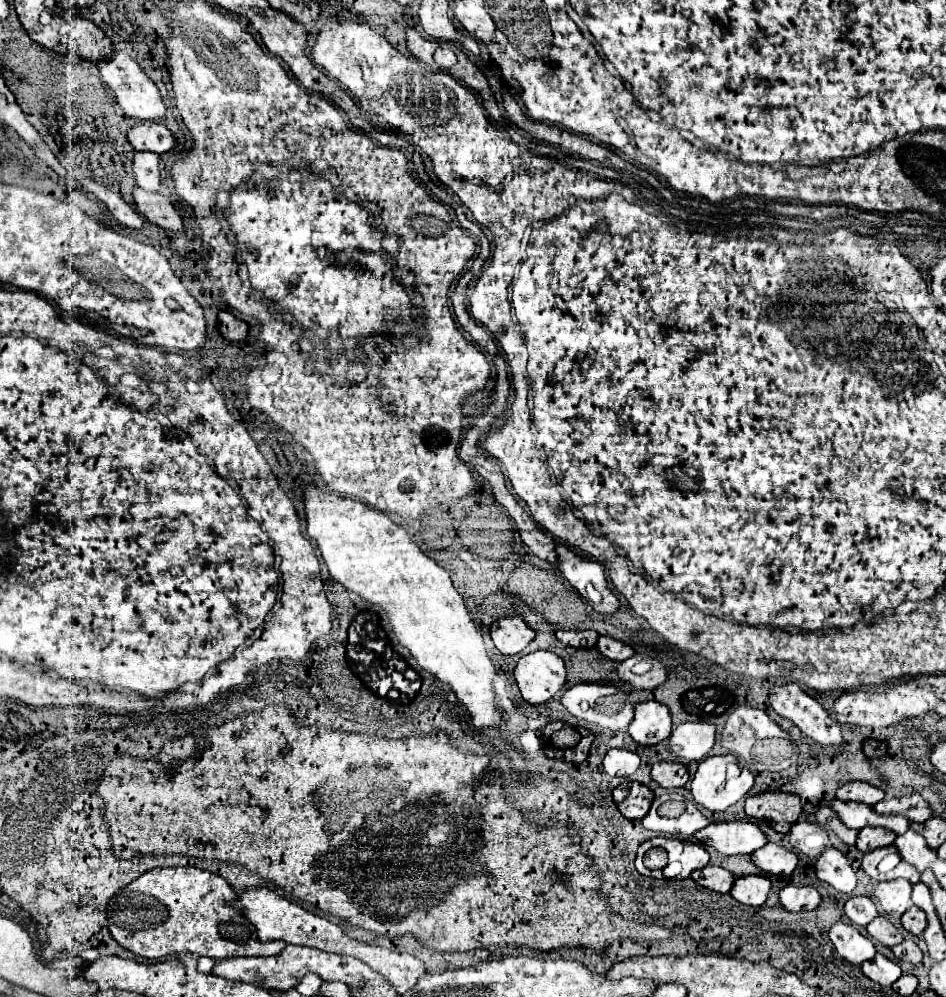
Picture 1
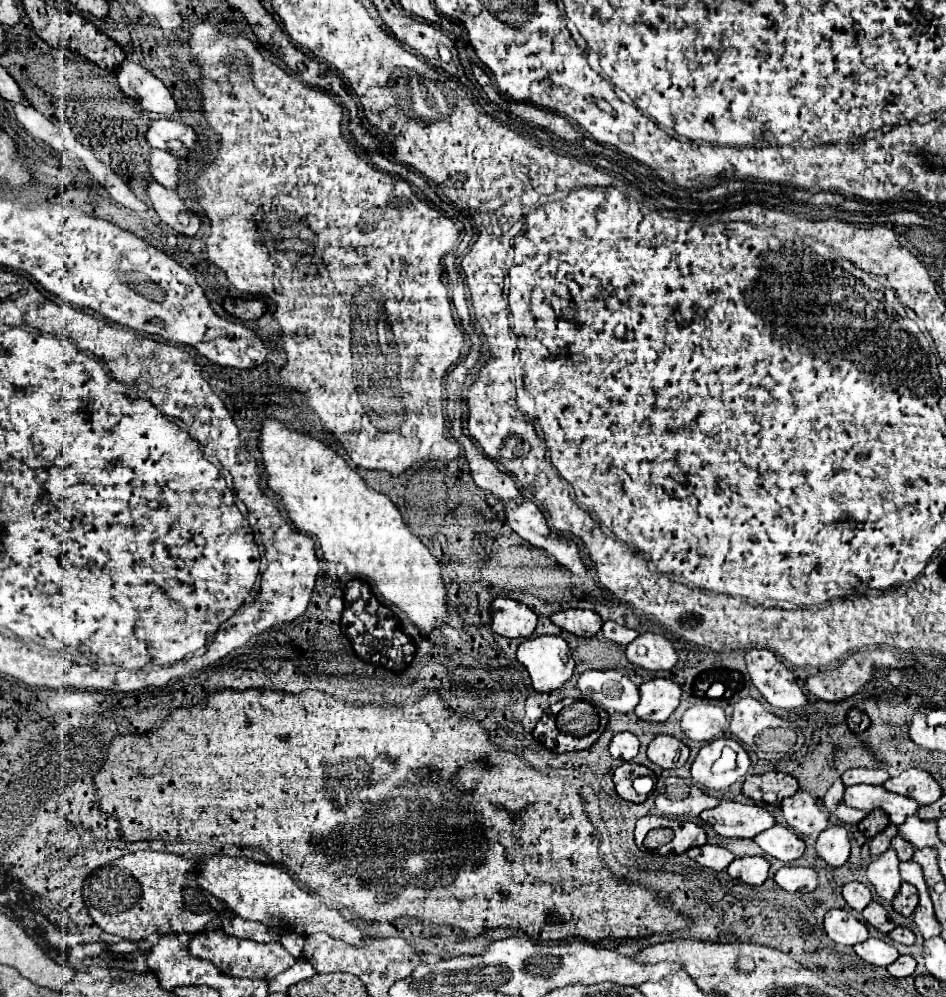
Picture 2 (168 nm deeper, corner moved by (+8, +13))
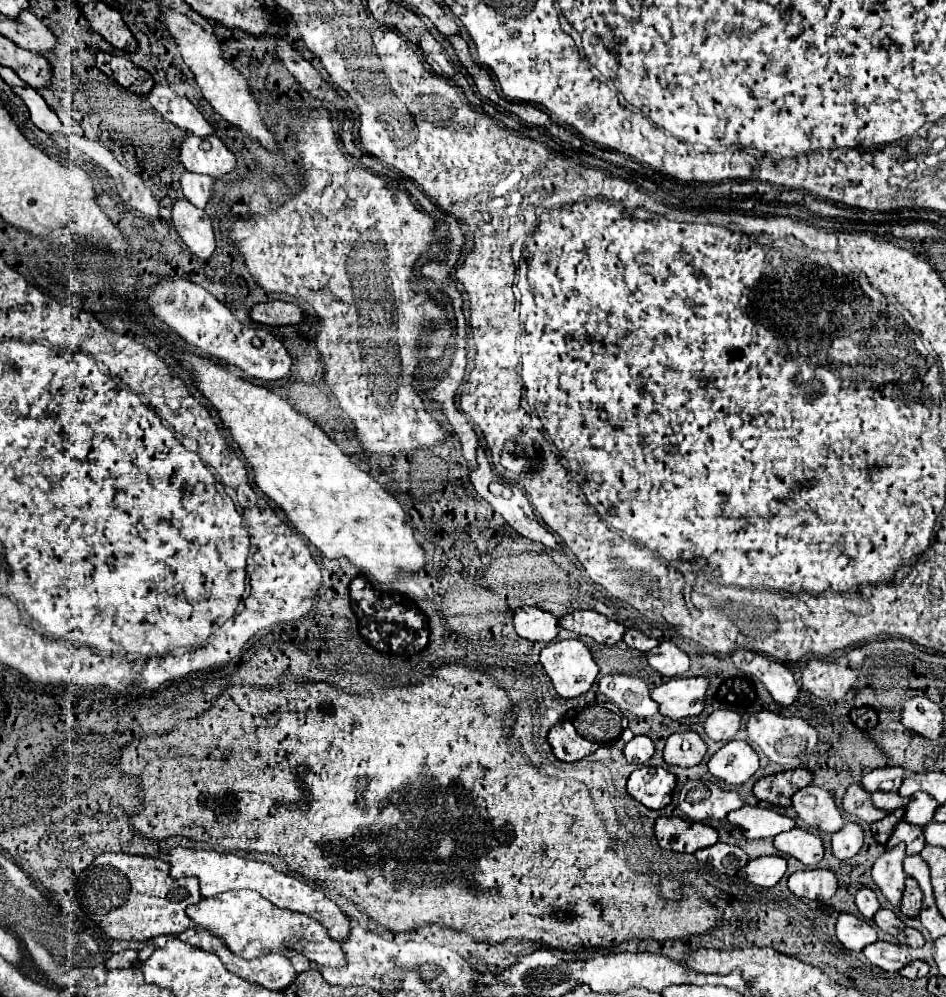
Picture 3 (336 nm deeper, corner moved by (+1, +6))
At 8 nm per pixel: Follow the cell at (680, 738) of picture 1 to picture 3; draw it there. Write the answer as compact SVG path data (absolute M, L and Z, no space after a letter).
M719 709L713 711L703 723L707 737L713 739L713 741L731 741L735 737L739 725L741 725L739 713L719 711Z

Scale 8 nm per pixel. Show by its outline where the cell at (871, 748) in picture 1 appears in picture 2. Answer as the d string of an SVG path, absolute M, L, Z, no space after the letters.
M850 708L850 712L846 714L846 724L848 724L848 728L852 732L860 734L860 732L864 732L870 726L870 718L868 718L866 712L862 712L858 708Z

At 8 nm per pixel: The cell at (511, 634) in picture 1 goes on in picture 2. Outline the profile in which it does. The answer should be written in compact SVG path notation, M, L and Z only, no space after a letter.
M496 598L490 616L492 630L506 638L528 638L538 624L538 614L532 608L510 598Z

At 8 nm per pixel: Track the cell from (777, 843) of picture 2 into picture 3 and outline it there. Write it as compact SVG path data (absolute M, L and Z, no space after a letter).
M799 827L775 835L773 845L781 855L793 857L793 859L801 861L803 865L817 865L823 859L821 839Z

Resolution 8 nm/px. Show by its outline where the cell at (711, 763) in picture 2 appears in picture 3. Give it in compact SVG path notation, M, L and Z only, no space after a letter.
M729 741L709 759L707 767L715 779L727 785L743 785L759 769L759 757L749 743Z

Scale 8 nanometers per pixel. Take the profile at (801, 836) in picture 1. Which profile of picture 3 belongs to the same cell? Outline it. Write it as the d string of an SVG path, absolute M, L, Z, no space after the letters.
M805 787L793 795L793 809L799 819L821 833L835 833L843 827L841 809L835 805L833 795L821 787Z

